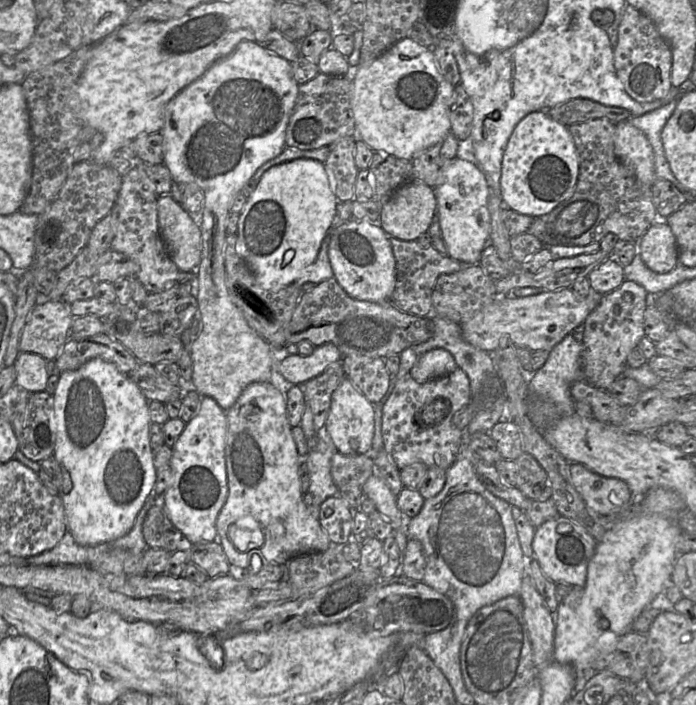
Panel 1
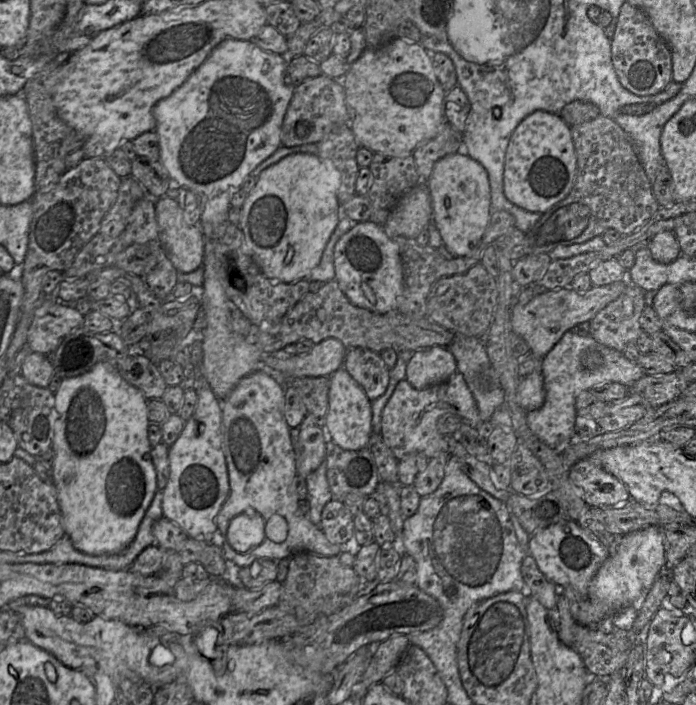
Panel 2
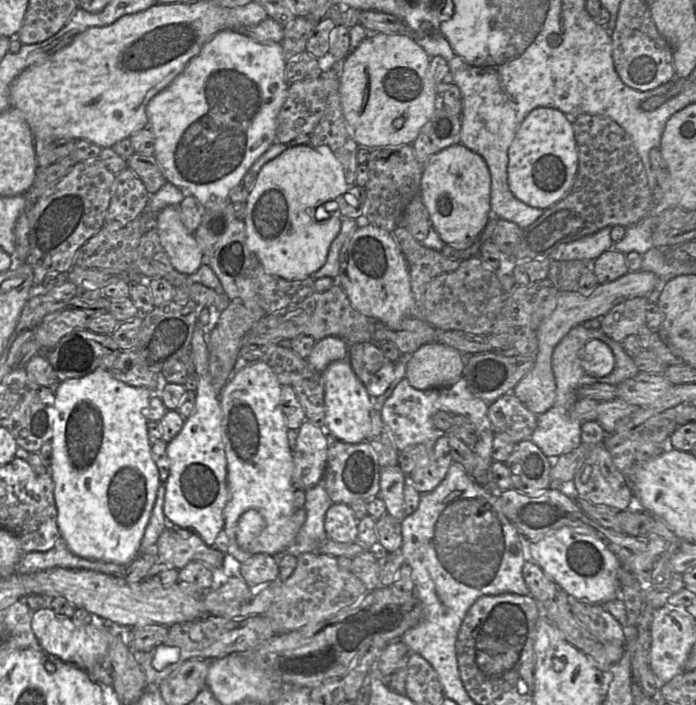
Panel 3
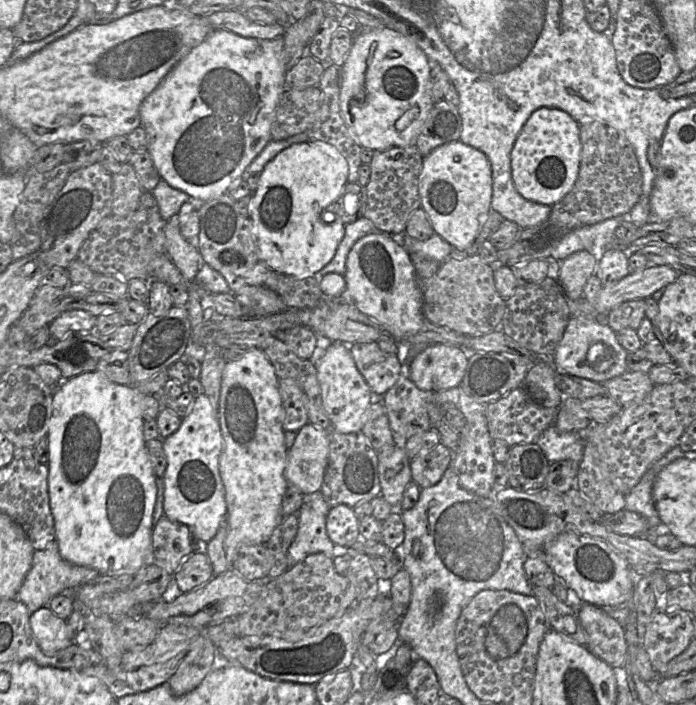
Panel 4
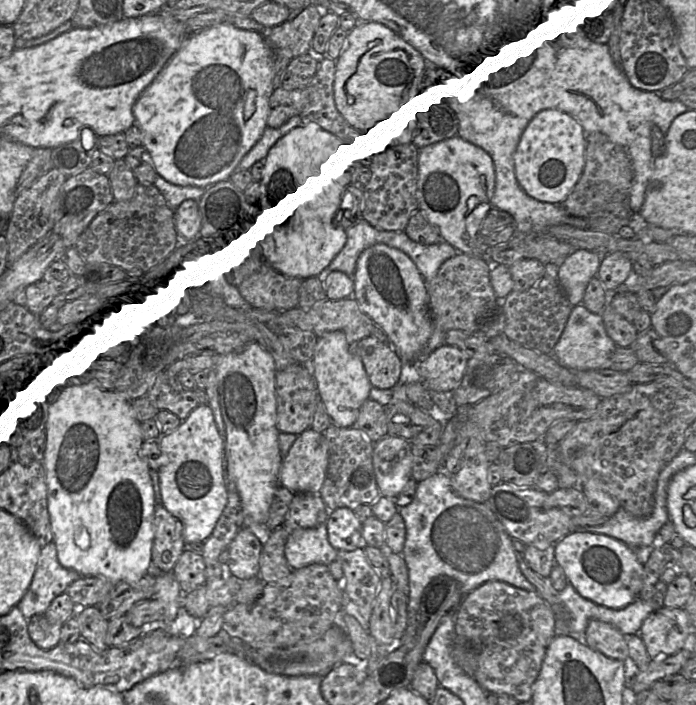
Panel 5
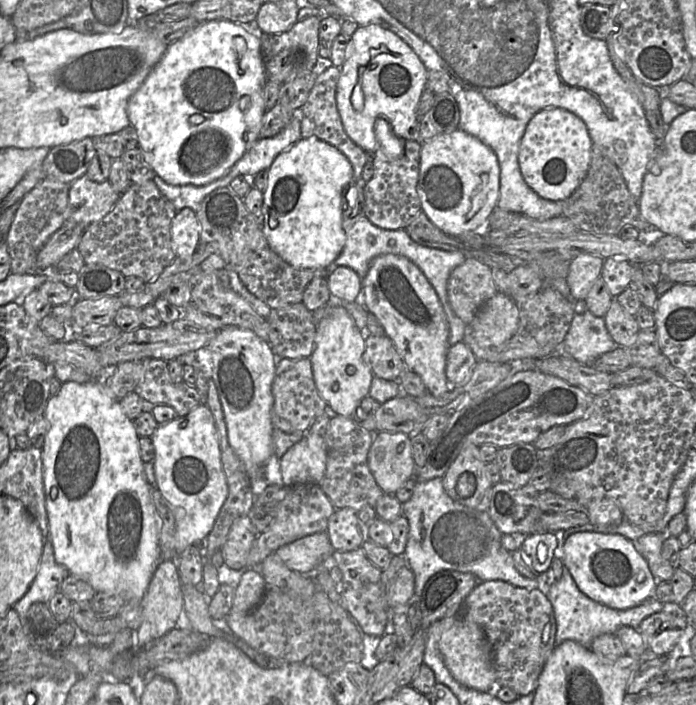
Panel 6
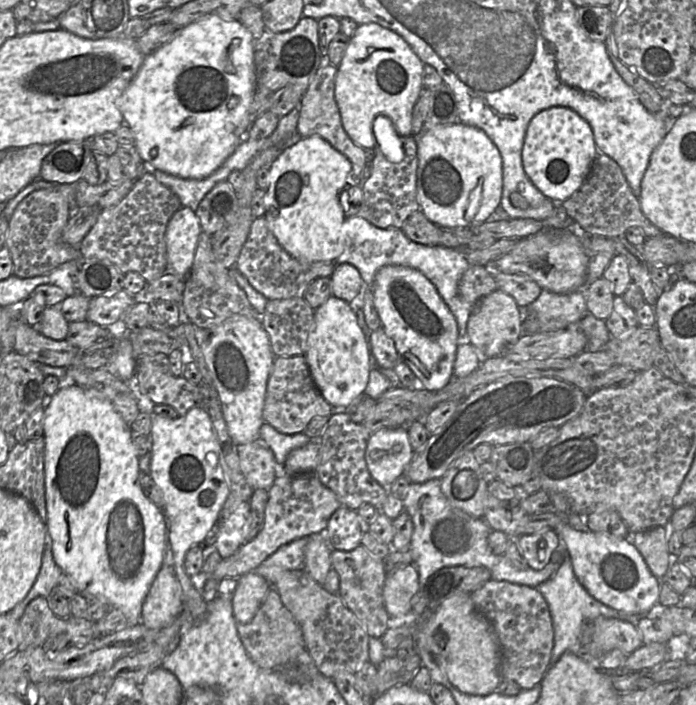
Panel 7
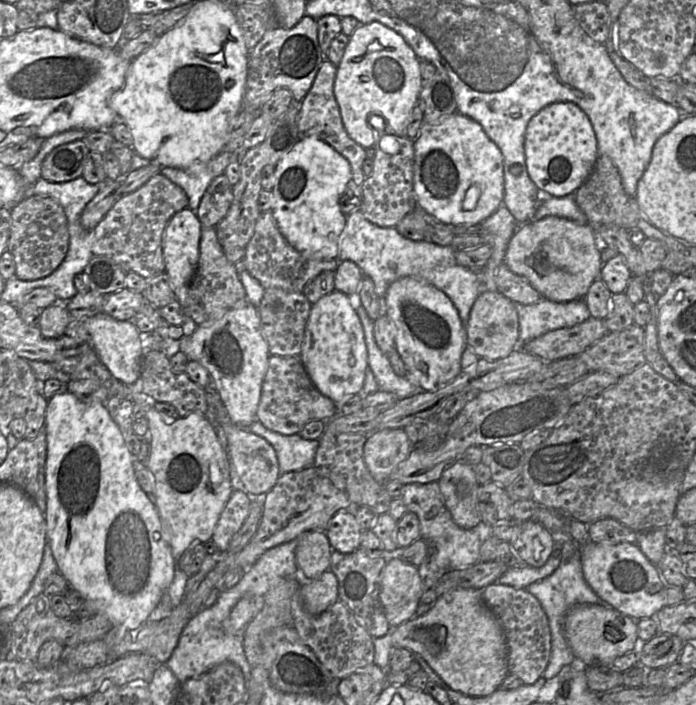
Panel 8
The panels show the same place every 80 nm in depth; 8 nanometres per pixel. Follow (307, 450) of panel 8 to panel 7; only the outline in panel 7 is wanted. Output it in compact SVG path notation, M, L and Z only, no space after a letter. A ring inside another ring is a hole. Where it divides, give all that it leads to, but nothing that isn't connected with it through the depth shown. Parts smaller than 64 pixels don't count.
M265 422L260 427L259 436L260 440L272 451L279 467L284 465L292 450L303 447L312 440L304 433L282 434Z

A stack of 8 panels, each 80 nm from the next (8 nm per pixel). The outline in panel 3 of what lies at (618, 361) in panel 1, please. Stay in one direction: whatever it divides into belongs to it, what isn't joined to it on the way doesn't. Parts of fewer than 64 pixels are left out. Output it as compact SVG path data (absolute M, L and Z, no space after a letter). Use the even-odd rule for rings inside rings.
M634 297L617 304L602 317L600 329L622 344L627 336L637 335L645 325L647 305L647 297Z

